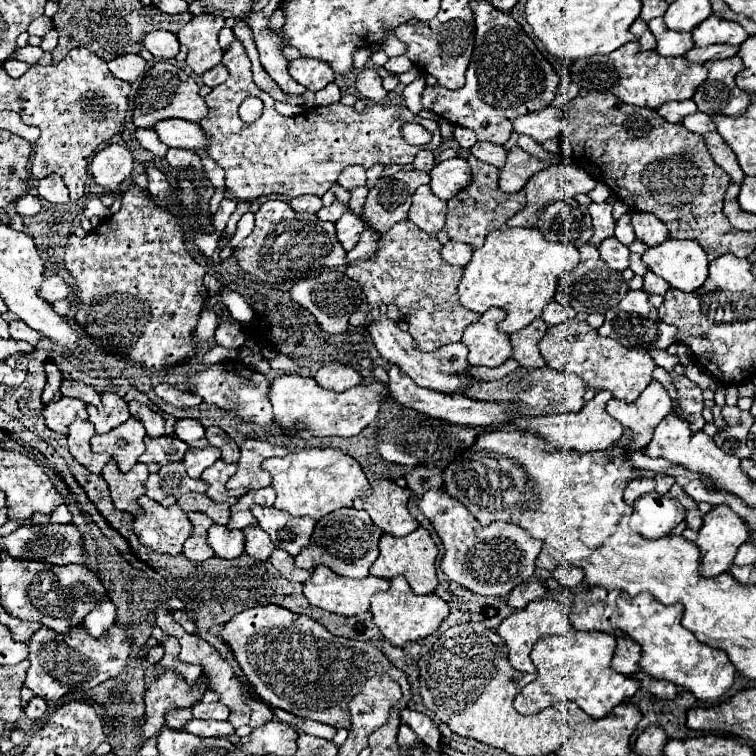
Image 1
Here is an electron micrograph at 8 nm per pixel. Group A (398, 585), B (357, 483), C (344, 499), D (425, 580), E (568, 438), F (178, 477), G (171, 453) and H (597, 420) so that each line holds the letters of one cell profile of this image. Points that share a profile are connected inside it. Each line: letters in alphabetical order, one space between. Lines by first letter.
A
B C
D
E H
F
G

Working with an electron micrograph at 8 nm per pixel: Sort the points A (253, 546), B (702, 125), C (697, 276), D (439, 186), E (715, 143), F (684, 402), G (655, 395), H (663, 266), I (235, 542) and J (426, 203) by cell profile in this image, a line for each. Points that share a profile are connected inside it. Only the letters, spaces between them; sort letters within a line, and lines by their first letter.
A
B
C H
D
E
F
G
I
J

